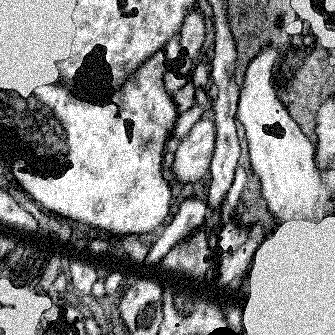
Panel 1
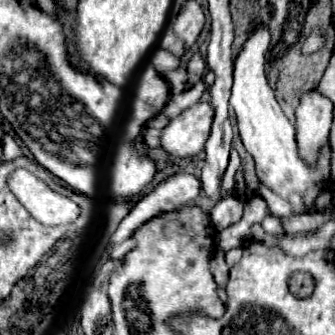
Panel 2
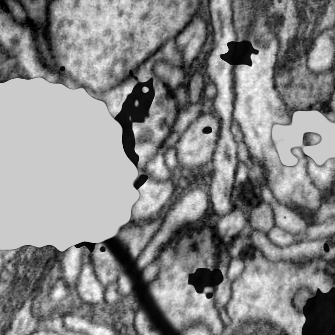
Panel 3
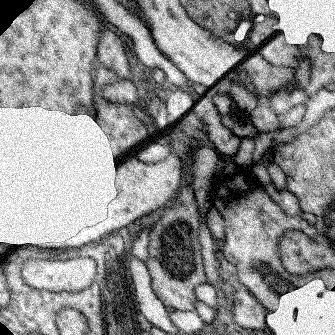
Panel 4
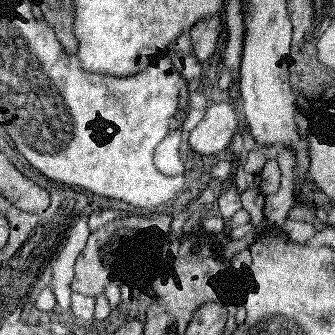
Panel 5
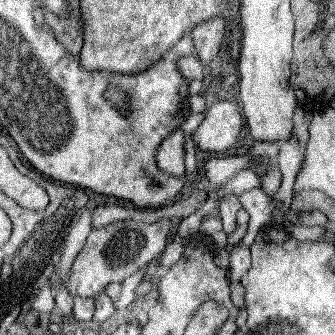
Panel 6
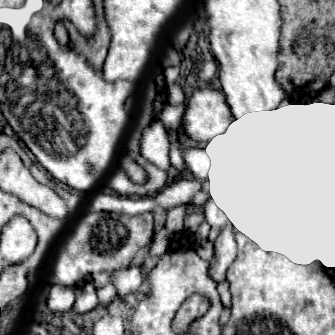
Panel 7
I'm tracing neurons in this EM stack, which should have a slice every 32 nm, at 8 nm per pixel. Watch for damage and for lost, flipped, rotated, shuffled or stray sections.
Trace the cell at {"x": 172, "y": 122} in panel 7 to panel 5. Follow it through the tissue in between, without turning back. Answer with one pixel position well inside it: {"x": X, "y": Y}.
{"x": 194, "y": 117}

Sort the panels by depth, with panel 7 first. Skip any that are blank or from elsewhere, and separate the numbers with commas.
7, 6, 5, 4, 3, 2, 1

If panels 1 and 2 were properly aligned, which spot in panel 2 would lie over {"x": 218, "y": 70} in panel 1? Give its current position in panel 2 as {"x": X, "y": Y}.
{"x": 214, "y": 56}

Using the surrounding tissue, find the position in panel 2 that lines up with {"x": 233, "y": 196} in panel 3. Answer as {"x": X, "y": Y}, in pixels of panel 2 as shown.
{"x": 227, "y": 185}

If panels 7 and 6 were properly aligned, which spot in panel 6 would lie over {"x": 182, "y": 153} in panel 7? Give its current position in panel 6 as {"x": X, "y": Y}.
{"x": 197, "y": 161}

